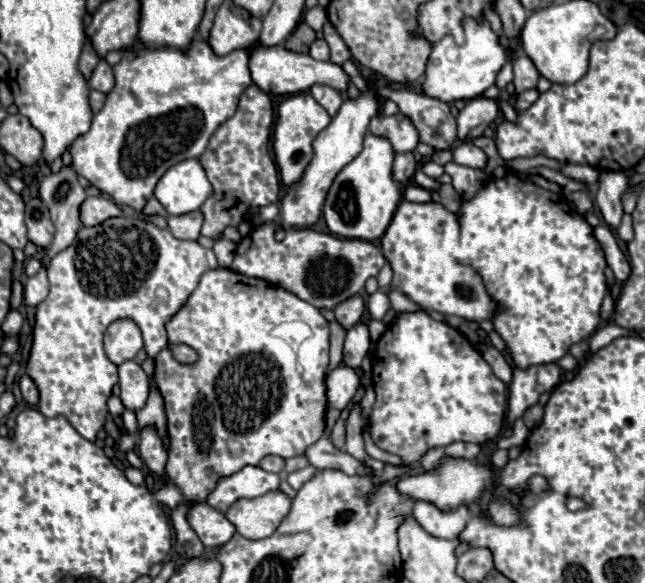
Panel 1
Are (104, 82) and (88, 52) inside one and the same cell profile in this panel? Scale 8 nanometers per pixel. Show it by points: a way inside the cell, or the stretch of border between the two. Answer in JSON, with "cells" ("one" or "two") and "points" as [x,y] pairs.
{"cells":"two","points":[[87,79],[89,79],[89,77],[92,75],[92,72],[94,71],[94,68],[98,65],[98,62],[101,60],[101,57]]}

